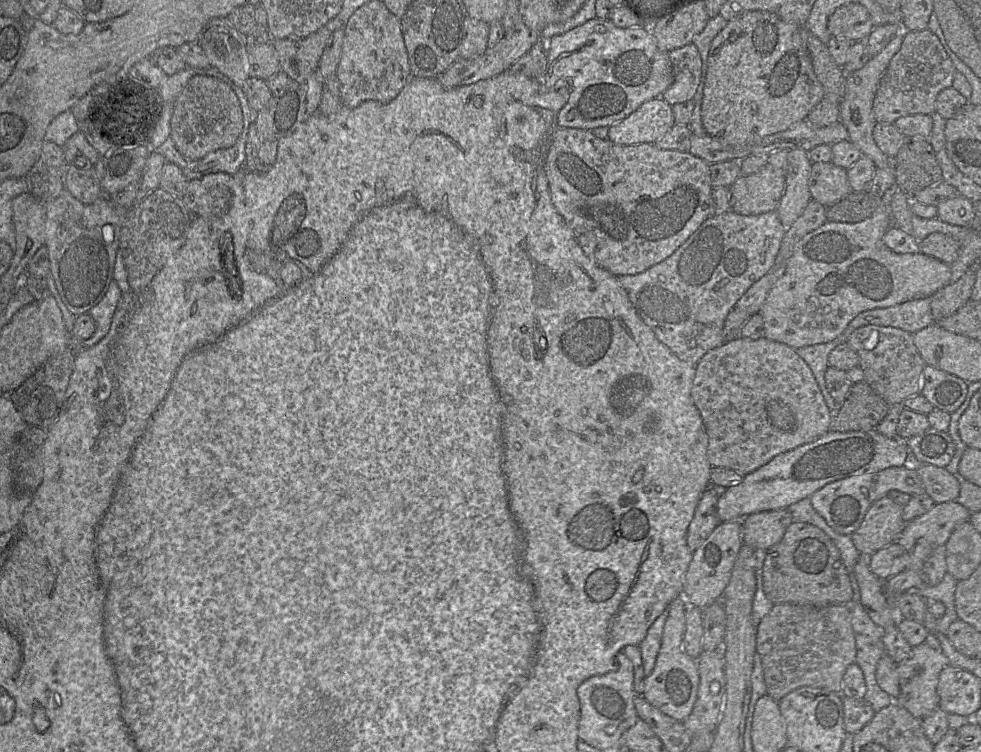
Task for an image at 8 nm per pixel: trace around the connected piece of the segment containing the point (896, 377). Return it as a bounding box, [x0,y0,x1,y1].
[847,325,926,406]

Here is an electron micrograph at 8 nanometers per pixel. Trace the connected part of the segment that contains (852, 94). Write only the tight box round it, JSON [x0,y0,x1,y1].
[840,31,903,168]

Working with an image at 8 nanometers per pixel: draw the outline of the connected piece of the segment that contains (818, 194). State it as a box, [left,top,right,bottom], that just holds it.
[809,162,851,207]

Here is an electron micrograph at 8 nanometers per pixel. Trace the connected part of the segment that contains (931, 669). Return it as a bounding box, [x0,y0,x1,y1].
[894,642,948,719]

